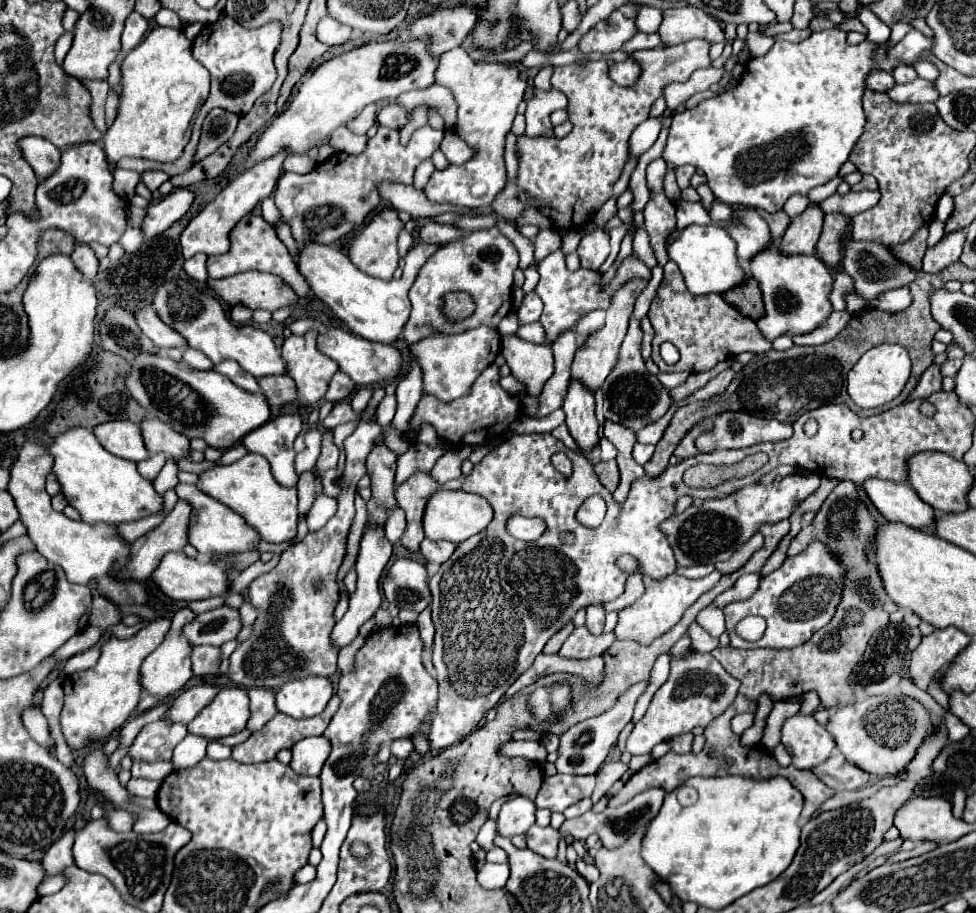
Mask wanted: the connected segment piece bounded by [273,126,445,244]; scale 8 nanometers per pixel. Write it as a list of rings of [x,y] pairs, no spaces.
[[[423,126],[419,130],[415,130],[409,146],[401,146],[399,144],[399,134],[391,128],[379,128],[377,134],[373,138],[367,140],[367,146],[361,154],[347,154],[347,152],[335,152],[333,158],[317,164],[309,174],[291,174],[291,172],[283,172],[279,176],[277,188],[275,188],[275,204],[283,216],[283,220],[291,226],[293,238],[299,244],[309,244],[309,242],[319,242],[319,244],[333,244],[341,238],[345,238],[347,234],[351,234],[353,230],[357,230],[365,218],[377,210],[377,206],[381,204],[379,198],[379,182],[399,182],[399,184],[411,184],[413,182],[413,172],[415,168],[423,162],[429,160],[431,154],[435,150],[439,150],[440,144],[444,138],[445,131],[431,128],[431,126]]]

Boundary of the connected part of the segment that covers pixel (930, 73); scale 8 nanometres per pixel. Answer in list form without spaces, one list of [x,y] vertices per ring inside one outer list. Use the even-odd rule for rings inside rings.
[[[917,62],[913,68],[915,68],[915,72],[919,74],[919,78],[931,80],[931,82],[933,82],[933,80],[939,76],[939,70],[937,70],[937,68],[935,68],[931,62]]]

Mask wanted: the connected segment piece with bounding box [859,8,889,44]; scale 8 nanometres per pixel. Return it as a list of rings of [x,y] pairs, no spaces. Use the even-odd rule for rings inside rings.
[[[863,8],[861,14],[859,14],[859,20],[867,28],[867,38],[865,40],[869,40],[873,44],[883,44],[883,42],[889,40],[889,28],[883,22],[879,22],[879,18],[875,18],[875,14],[871,10]]]

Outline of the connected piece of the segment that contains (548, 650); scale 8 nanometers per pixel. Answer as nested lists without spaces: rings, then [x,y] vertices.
[[[569,622],[563,630],[559,630],[549,642],[547,642],[547,646],[543,648],[543,654],[557,654],[559,652],[559,648],[563,646],[563,642],[567,640],[567,636],[573,632],[573,624]]]

